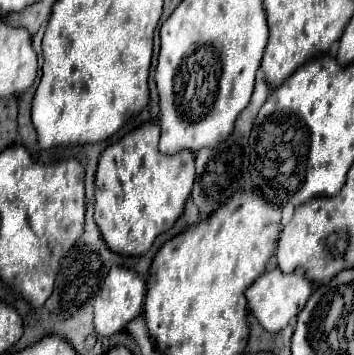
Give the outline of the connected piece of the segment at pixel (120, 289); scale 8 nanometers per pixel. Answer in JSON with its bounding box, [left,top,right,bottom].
[94,267,146,337]

